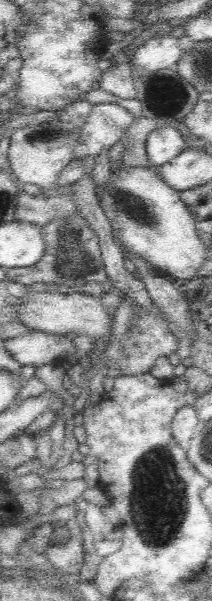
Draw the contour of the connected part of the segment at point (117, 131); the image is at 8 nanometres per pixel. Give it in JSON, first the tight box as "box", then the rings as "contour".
{"box":[80,102,133,158],"contour":[[[114,102],[93,105],[80,132],[86,157],[95,158],[99,151],[119,142],[133,123],[133,117],[132,112]]]}

